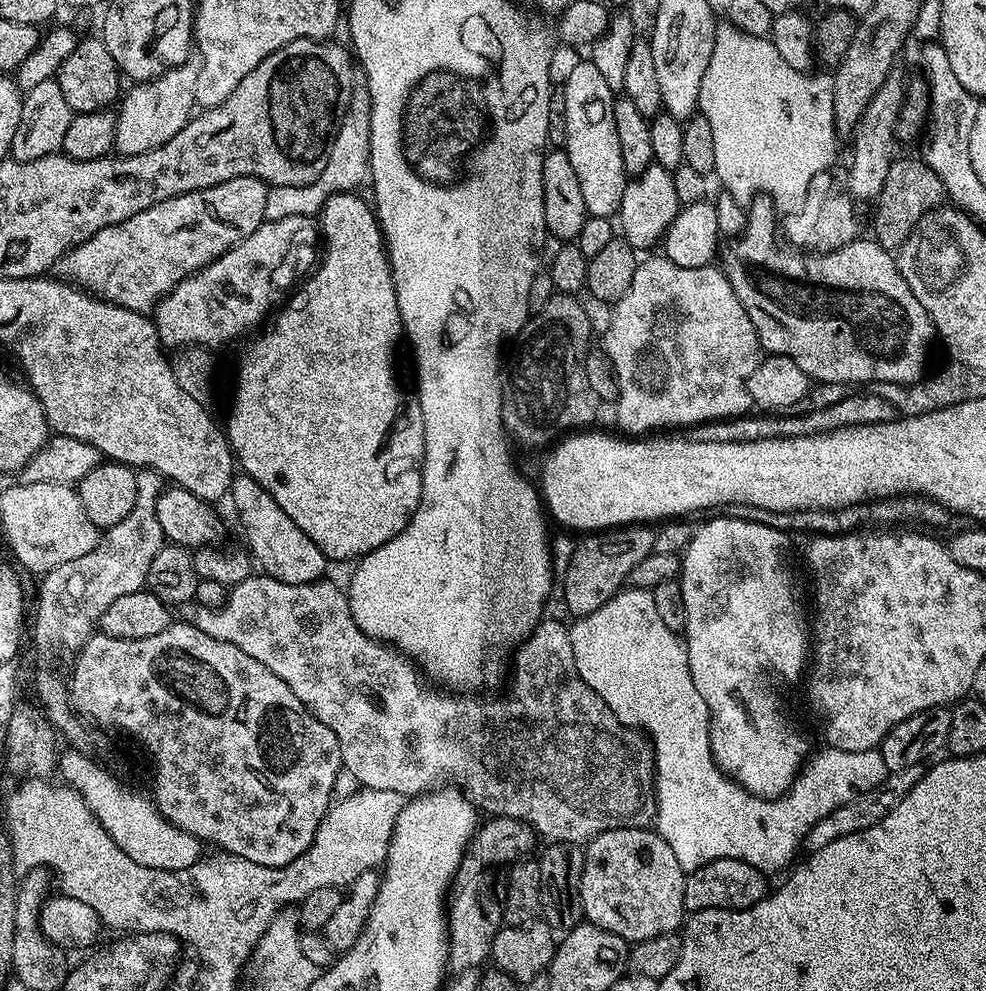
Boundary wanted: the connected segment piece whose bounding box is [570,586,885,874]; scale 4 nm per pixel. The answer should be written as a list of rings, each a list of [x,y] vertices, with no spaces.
[[[635,586],[625,587],[608,599],[601,608],[594,610],[589,616],[579,617],[575,623],[576,625],[574,623],[571,625],[570,631],[572,633],[572,645],[574,646],[574,658],[578,666],[578,674],[584,679],[586,686],[590,686],[590,690],[594,690],[594,694],[598,694],[598,698],[602,698],[606,702],[606,706],[610,706],[612,713],[623,724],[628,728],[643,730],[648,739],[652,741],[652,751],[656,753],[656,822],[654,828],[655,831],[660,833],[660,837],[666,842],[666,846],[670,846],[670,850],[674,850],[674,858],[678,858],[678,866],[682,866],[685,874],[698,870],[698,866],[708,864],[718,858],[741,860],[750,866],[754,866],[758,871],[768,874],[768,844],[776,842],[776,832],[792,826],[810,808],[816,808],[824,798],[828,798],[828,802],[834,800],[838,794],[842,794],[848,788],[848,784],[852,780],[856,780],[856,784],[860,782],[860,786],[862,786],[862,778],[866,776],[872,788],[877,788],[884,781],[885,776],[880,773],[882,754],[878,750],[872,756],[856,756],[852,752],[823,750],[824,752],[818,753],[813,760],[811,757],[801,767],[800,771],[796,773],[796,778],[792,781],[792,785],[790,785],[788,791],[783,796],[777,796],[775,800],[764,800],[761,796],[753,796],[751,792],[745,790],[742,784],[737,784],[731,776],[721,772],[719,765],[716,764],[716,759],[712,757],[712,734],[710,731],[708,707],[702,698],[702,694],[698,694],[698,690],[694,686],[692,670],[688,667],[688,649],[685,641],[677,633],[672,632],[662,622],[662,618],[658,618],[657,607],[654,604],[654,598],[649,589],[637,588]]]

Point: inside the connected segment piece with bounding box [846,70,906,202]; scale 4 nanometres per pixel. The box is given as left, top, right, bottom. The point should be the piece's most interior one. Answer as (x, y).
(872, 155)

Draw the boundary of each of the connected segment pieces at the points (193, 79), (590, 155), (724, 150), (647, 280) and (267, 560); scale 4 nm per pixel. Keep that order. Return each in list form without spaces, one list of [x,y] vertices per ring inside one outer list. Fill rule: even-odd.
[[[189,58],[178,66],[166,70],[158,78],[136,82],[132,89],[123,93],[119,101],[116,118],[116,140],[114,148],[121,156],[142,154],[146,150],[161,148],[182,126],[186,126],[197,107],[194,98],[194,86],[198,86],[198,70],[200,61]],[[124,100],[124,101],[123,101]],[[193,108],[193,109],[192,109]]]
[[[591,62],[574,65],[562,81],[562,87],[566,94],[566,138],[562,148],[578,173],[586,210],[590,216],[615,217],[630,178],[622,166],[618,130],[614,130],[614,94],[610,86],[606,86],[598,66]]]
[[[731,22],[717,23],[714,54],[710,54],[710,66],[702,74],[698,112],[710,122],[714,134],[715,179],[724,183],[723,191],[740,205],[747,206],[763,194],[781,213],[797,212],[806,202],[814,174],[822,174],[837,163],[832,76],[815,76],[789,66],[767,35],[752,36]]]
[[[667,258],[660,260],[641,259],[636,266],[634,282],[630,282],[630,290],[622,294],[622,298],[611,305],[612,317],[608,320],[608,329],[604,332],[604,344],[602,351],[608,356],[612,363],[612,369],[616,375],[617,397],[614,401],[616,407],[616,420],[625,428],[628,434],[648,434],[651,428],[676,428],[679,424],[695,426],[705,422],[715,422],[725,418],[735,418],[745,415],[749,411],[750,401],[748,398],[748,379],[750,374],[760,365],[762,349],[760,339],[746,314],[742,310],[742,302],[738,302],[738,294],[730,286],[728,277],[724,275],[719,267],[709,266],[707,268],[687,268],[670,262]]]
[[[243,474],[232,477],[230,489],[230,501],[236,507],[236,516],[240,519],[240,528],[244,531],[243,543],[250,553],[255,567],[263,575],[270,578],[278,578],[278,582],[290,582],[291,584],[305,584],[321,579],[325,575],[324,567],[330,564],[328,557],[318,550],[318,546],[308,535],[254,482],[254,478]]]

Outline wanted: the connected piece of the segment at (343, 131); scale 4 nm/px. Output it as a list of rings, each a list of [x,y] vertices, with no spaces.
[[[362,74],[355,75],[352,79],[350,106],[339,124],[338,134],[332,140],[328,148],[326,166],[322,174],[314,183],[300,187],[271,187],[266,196],[265,220],[277,221],[278,218],[292,216],[315,217],[324,207],[329,197],[336,192],[355,191],[359,185],[367,181],[369,177],[369,90],[365,86],[365,78]]]

